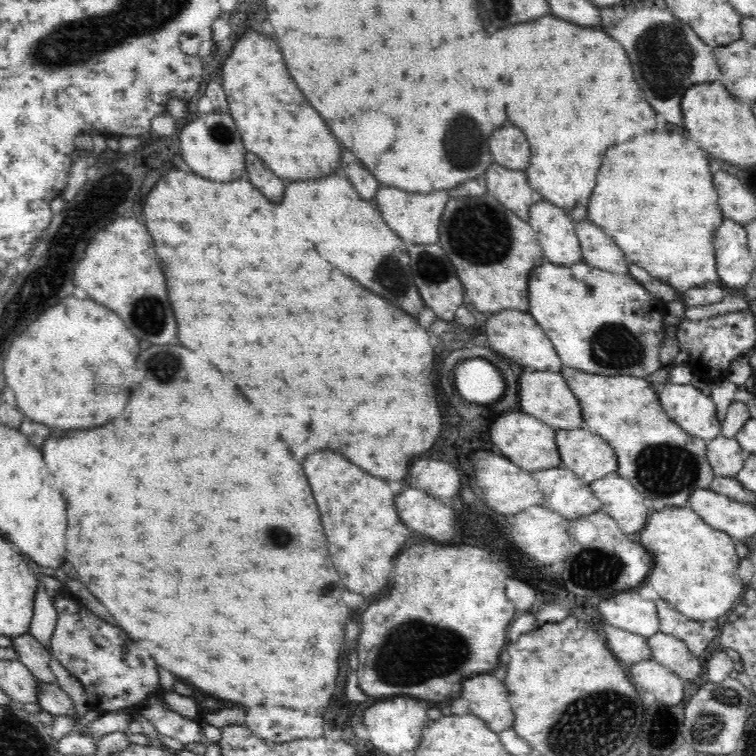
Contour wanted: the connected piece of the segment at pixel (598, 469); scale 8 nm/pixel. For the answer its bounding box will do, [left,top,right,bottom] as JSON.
[555,428,617,484]

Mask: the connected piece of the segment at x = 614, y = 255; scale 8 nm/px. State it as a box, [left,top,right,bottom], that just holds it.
[575,220,630,275]

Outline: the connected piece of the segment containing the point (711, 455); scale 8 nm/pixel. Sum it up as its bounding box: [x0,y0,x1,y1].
[705,434,746,477]

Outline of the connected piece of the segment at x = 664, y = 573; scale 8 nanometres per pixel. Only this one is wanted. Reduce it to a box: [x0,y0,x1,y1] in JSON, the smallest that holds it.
[640,505,747,622]

